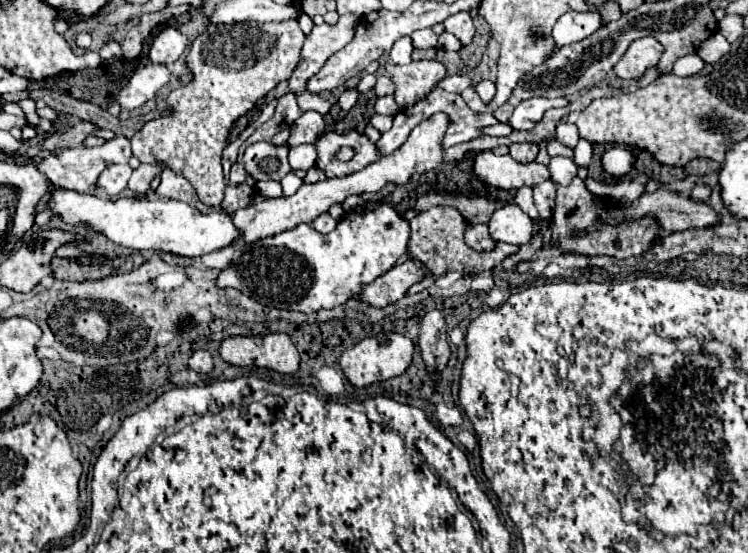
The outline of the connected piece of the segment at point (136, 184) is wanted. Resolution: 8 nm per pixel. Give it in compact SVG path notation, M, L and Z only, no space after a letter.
M140 165L128 181L128 191L132 195L140 195L140 197L148 195L150 193L150 181L156 175L160 175L160 171L162 171L162 167L156 167L156 165Z

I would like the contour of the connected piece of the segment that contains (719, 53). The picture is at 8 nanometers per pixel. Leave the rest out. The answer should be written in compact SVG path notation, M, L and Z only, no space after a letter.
M714 33L712 37L708 37L708 41L704 41L700 45L700 49L696 51L696 55L704 61L704 63L716 63L720 61L726 53L730 51L730 43L720 35L720 33Z

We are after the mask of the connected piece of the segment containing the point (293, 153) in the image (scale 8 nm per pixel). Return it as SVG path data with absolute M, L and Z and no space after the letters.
M298 145L290 149L290 165L294 169L304 169L312 167L316 161L316 147L314 145Z

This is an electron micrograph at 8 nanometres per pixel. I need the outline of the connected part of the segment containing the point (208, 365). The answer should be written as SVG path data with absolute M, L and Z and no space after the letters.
M196 351L190 357L188 367L194 369L196 373L200 373L200 375L208 375L212 371L212 355L208 351Z

